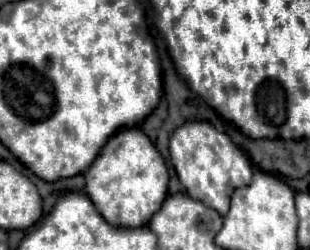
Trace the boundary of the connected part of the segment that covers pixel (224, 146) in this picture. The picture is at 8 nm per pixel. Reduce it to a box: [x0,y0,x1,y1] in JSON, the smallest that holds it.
[169,122,253,216]

